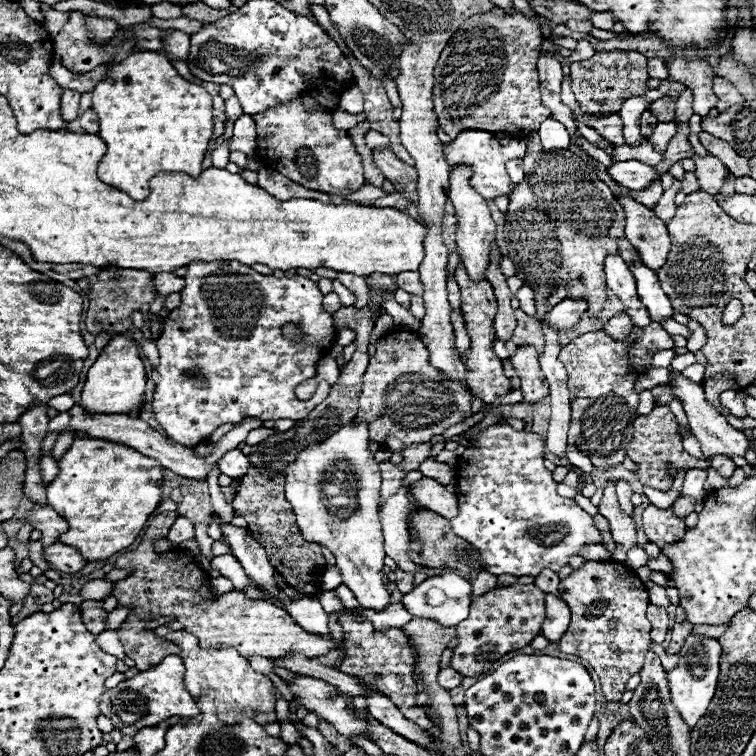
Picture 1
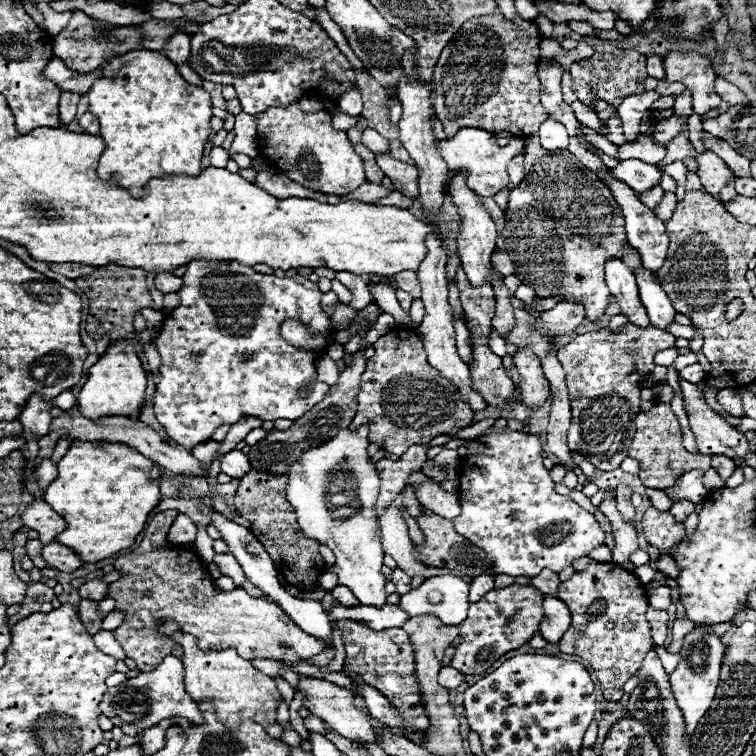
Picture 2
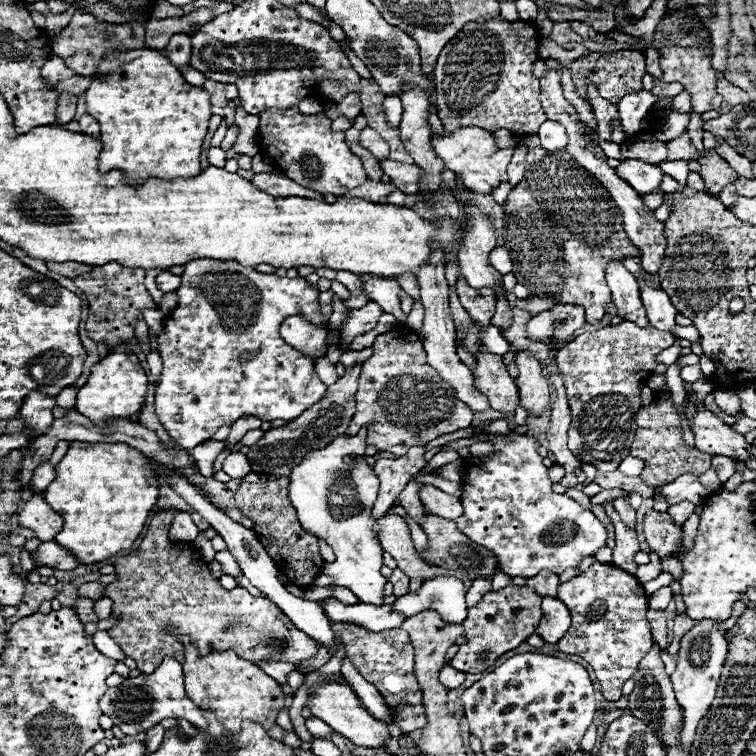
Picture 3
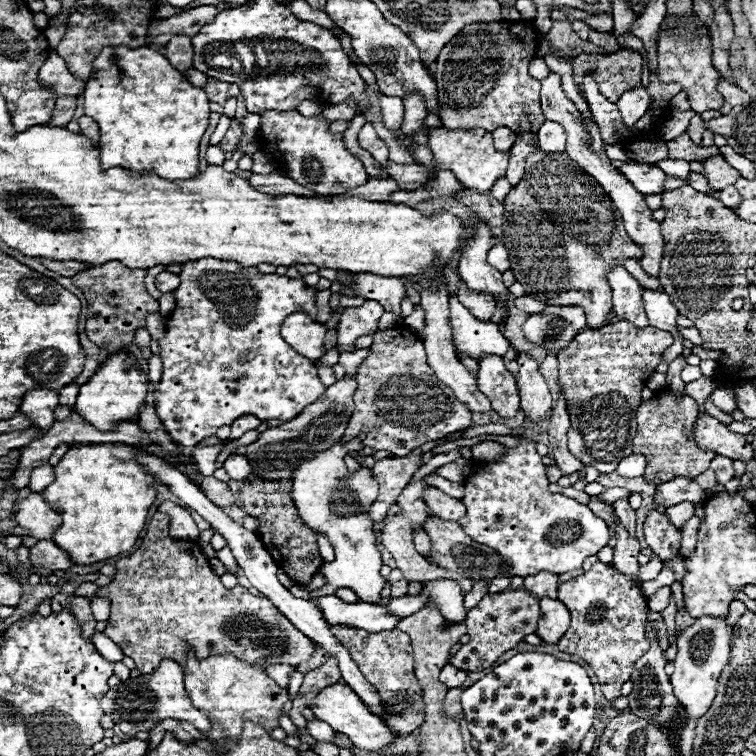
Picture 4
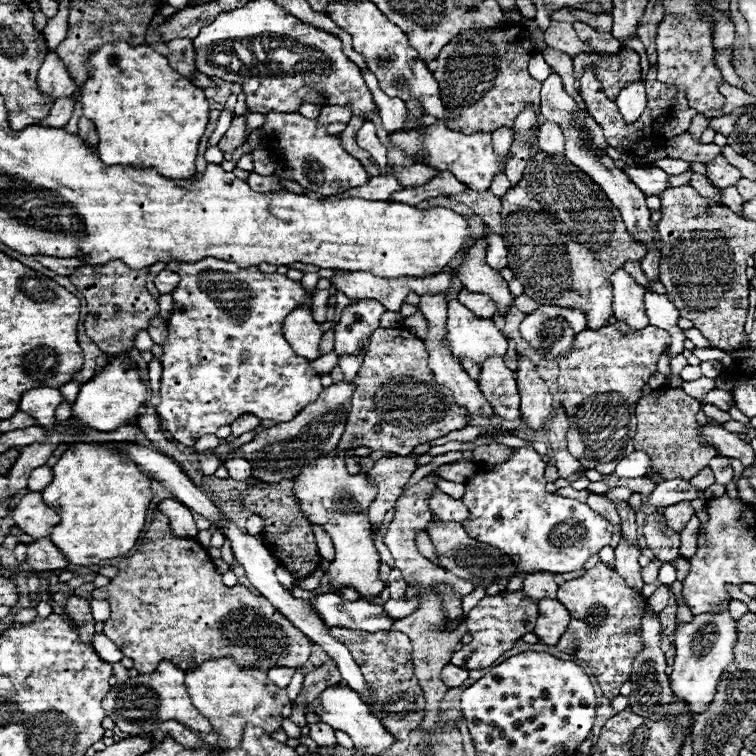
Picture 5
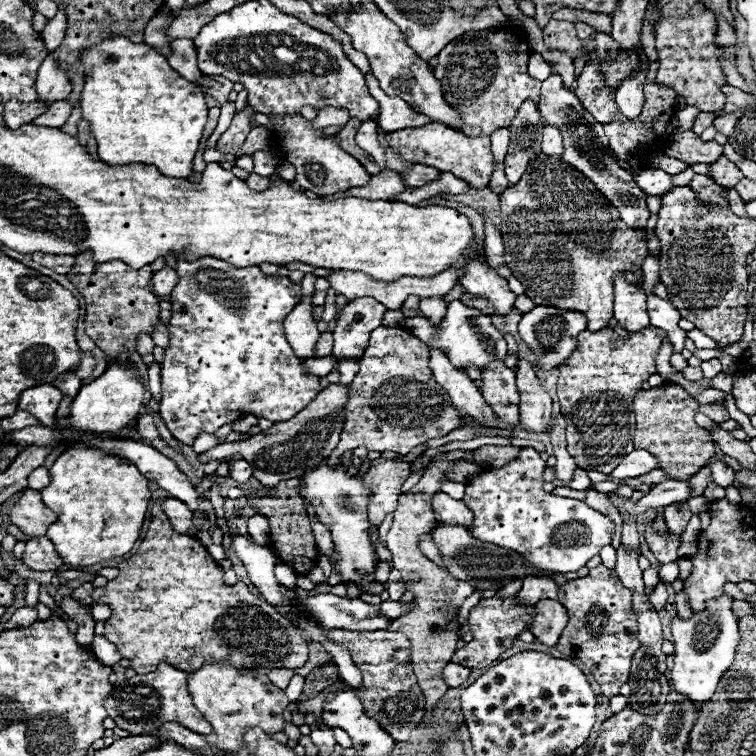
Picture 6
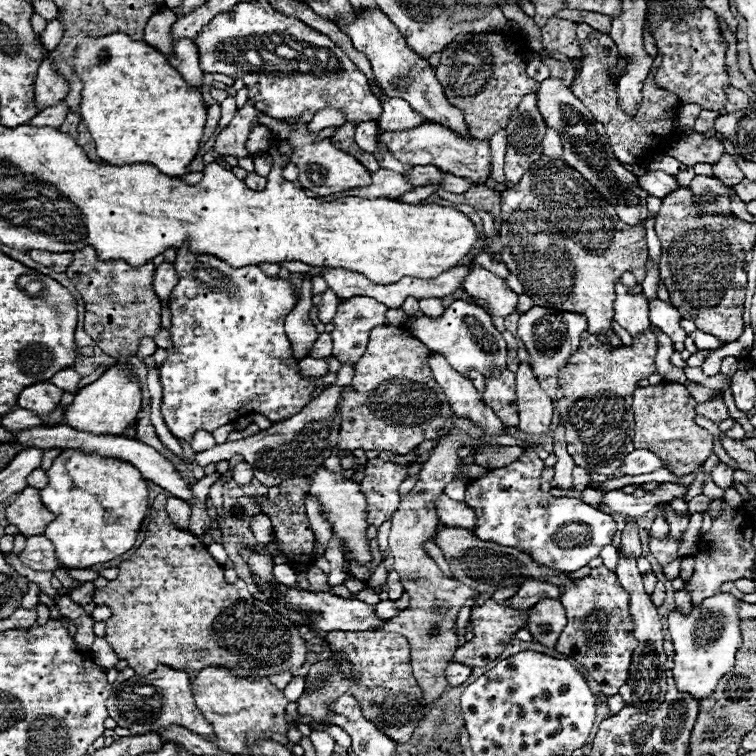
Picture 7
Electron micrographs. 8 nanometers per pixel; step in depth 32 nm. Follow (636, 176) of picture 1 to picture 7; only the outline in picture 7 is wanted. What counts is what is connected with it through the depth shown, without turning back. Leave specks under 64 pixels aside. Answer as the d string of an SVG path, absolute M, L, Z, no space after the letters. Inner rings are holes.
M646 172L644 176L638 178L638 184L650 196L656 196L656 198L664 198L664 196L672 194L676 188L680 188L676 178L670 174L664 174L664 172Z

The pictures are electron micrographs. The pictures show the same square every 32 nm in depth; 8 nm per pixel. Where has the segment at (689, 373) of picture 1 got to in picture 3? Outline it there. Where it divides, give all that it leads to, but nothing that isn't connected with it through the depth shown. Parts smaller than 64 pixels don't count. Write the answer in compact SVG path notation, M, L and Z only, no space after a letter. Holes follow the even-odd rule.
M696 364L696 366L684 366L680 376L682 376L682 380L684 380L684 382L696 382L696 380L700 380L704 374L702 374L700 366Z

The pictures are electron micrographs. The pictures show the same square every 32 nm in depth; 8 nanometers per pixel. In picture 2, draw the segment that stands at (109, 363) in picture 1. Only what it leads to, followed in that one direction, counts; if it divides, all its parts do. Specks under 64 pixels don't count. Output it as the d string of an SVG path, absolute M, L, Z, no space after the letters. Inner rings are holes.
M118 340L108 346L106 354L90 368L88 380L78 394L78 408L84 416L98 420L104 416L132 416L144 404L146 394L146 372L130 340Z

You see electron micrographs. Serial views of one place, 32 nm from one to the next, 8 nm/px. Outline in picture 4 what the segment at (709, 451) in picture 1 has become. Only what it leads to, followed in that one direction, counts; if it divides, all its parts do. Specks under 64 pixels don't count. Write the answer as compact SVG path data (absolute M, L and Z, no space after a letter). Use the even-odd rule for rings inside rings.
M702 414L702 418L696 420L696 442L704 450L714 450L720 456L742 460L744 464L754 460L754 450L744 436L730 432L726 424L708 414Z

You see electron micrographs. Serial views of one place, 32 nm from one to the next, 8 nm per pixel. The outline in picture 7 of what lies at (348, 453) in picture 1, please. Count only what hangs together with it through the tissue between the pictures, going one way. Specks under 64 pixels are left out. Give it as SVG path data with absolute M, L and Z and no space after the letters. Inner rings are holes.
M320 468L318 472L314 472L310 476L310 492L312 496L316 496L320 500L320 504L324 506L324 516L326 520L332 524L332 530L342 538L344 542L344 552L350 552L352 558L356 558L358 564L368 564L370 560L370 546L366 540L366 498L360 492L360 484L342 478L340 474L332 474L324 468Z

